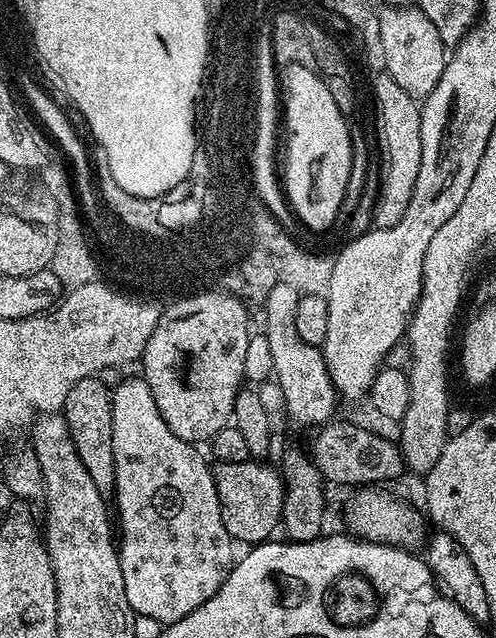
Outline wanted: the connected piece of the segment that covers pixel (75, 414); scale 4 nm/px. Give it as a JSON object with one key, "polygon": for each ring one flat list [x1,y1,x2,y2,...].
{"polygon":[[88,378,78,380,69,390,69,398,65,398,61,415,69,426,69,434,73,438,73,446,89,470,89,478,93,478,93,486,105,498,115,494,115,463,113,462,113,418,111,417,110,387,102,384,102,379]]}

